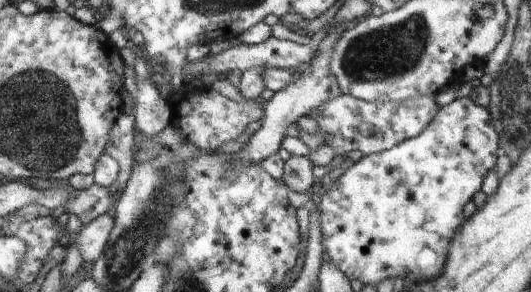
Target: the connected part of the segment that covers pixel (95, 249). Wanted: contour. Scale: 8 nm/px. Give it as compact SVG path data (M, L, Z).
M109 212L84 224L81 230L72 236L73 241L79 245L83 261L94 262L103 253L113 226L114 216L112 212Z

